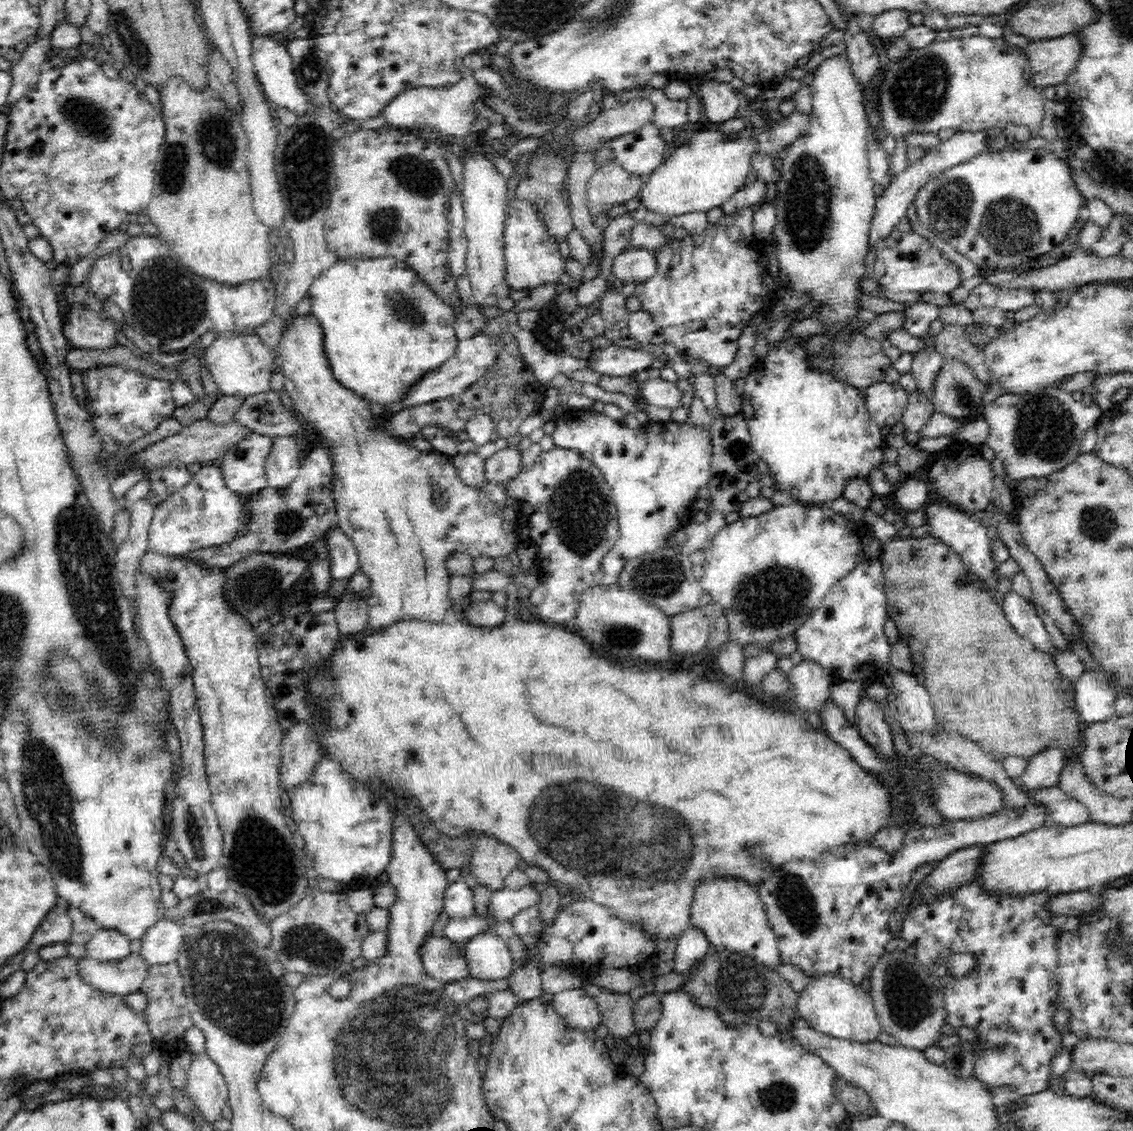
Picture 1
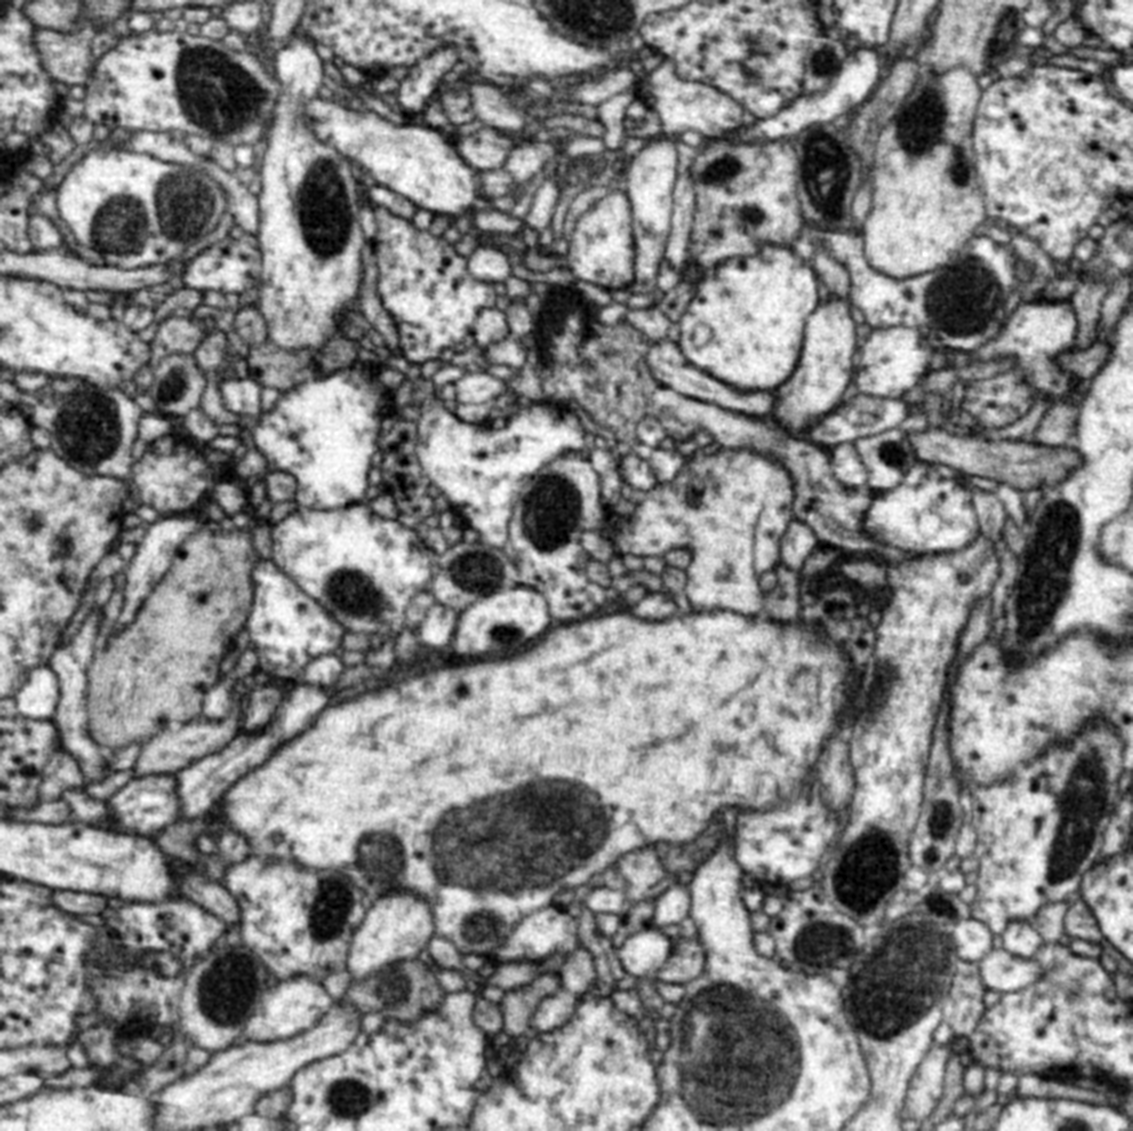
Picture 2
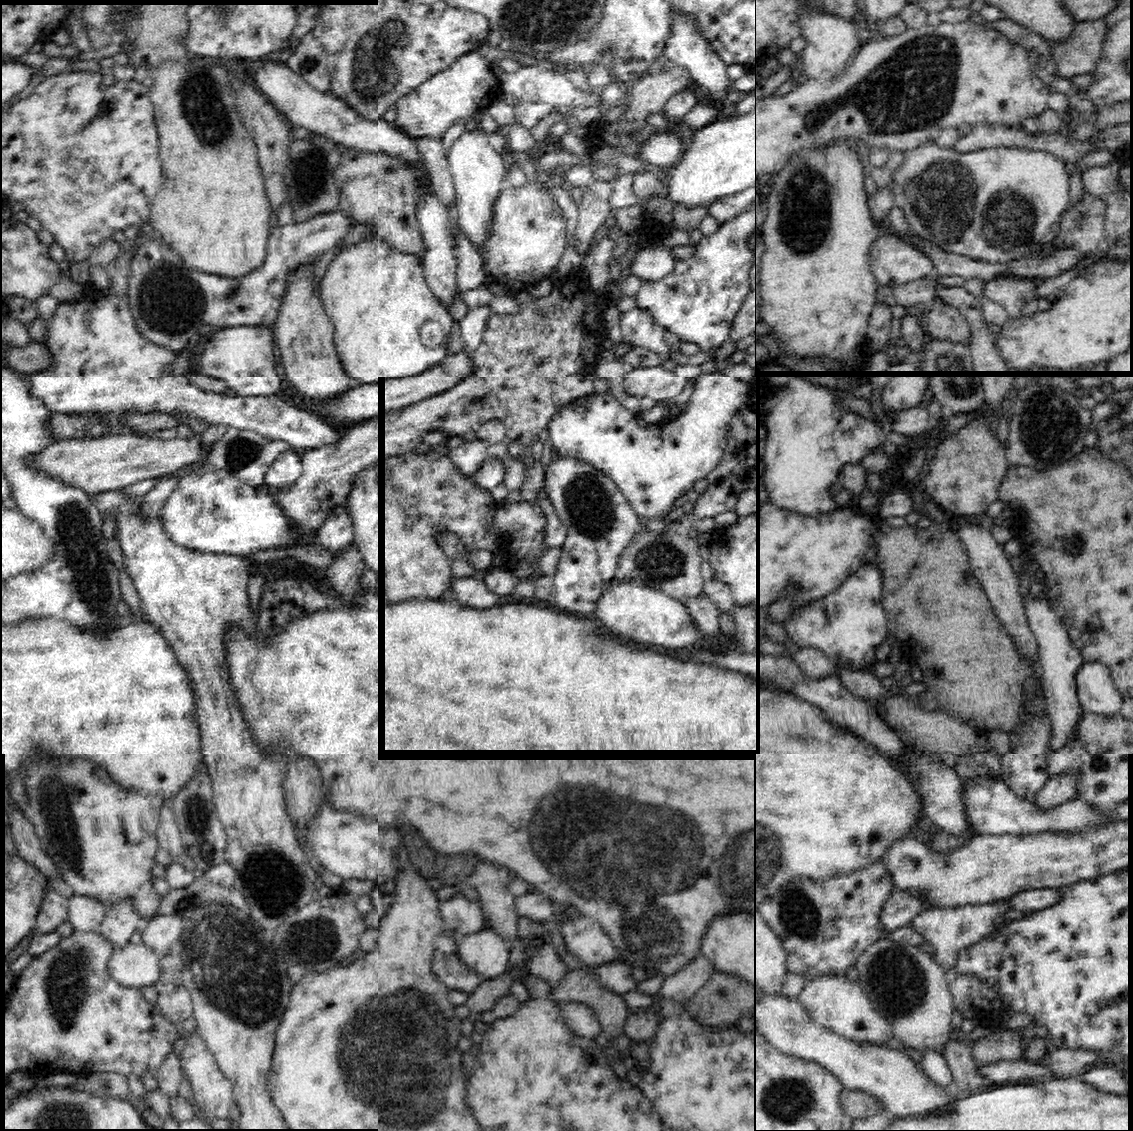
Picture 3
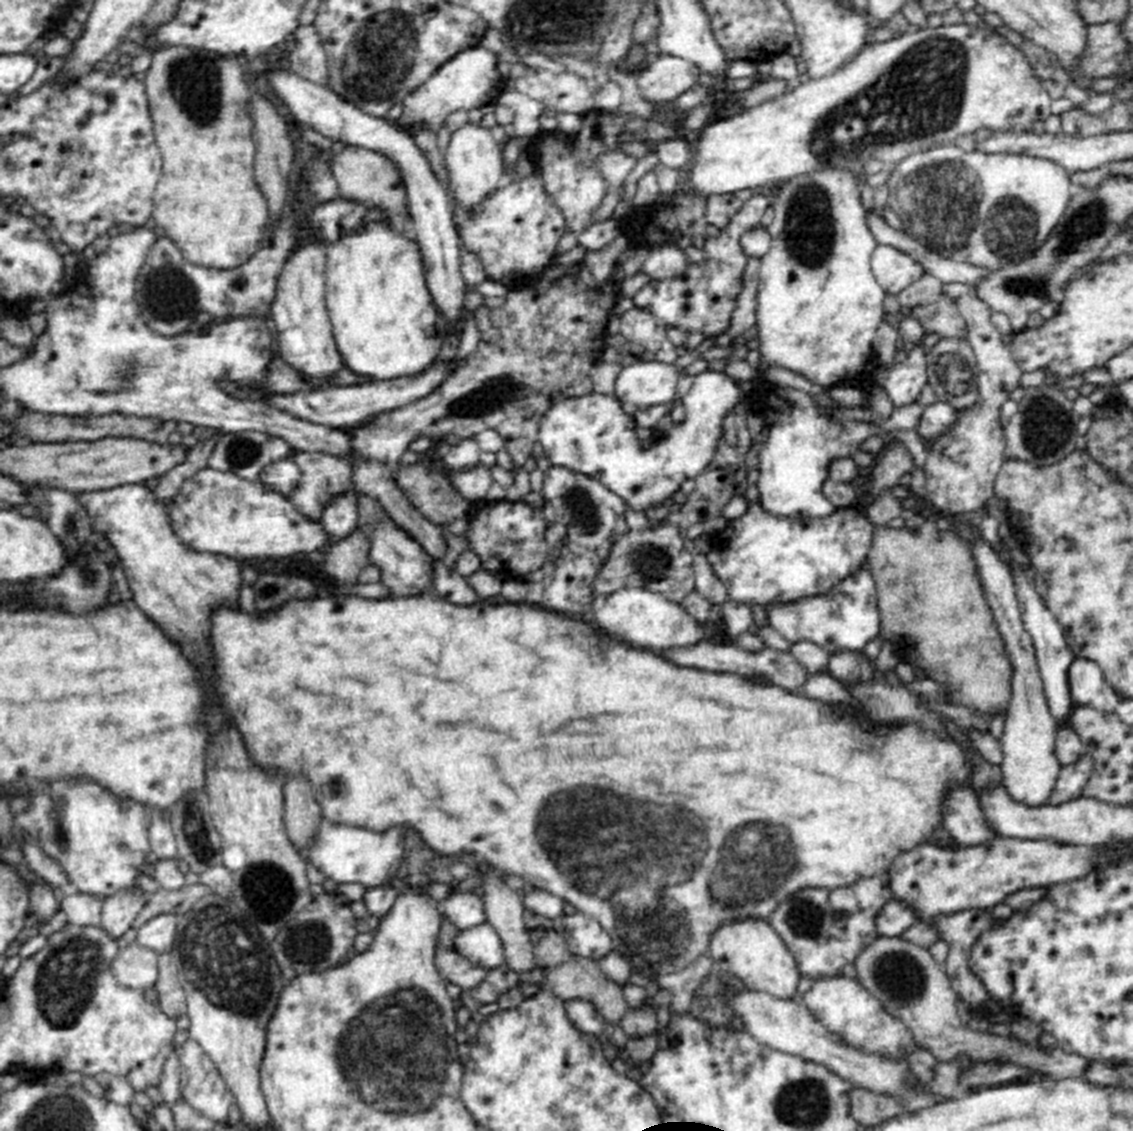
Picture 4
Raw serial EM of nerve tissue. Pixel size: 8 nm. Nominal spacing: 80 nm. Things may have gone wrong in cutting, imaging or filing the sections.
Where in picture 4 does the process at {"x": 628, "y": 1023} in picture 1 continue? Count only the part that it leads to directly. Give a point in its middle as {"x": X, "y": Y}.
{"x": 580, "y": 978}

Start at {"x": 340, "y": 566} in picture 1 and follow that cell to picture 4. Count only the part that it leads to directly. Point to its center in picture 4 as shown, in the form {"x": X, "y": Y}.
{"x": 339, "y": 519}

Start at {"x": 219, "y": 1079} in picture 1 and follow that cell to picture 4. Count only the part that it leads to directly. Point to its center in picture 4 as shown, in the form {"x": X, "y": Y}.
{"x": 201, "y": 1086}

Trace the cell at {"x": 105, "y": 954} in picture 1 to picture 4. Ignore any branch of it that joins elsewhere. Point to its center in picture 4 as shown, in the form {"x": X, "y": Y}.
{"x": 118, "y": 913}

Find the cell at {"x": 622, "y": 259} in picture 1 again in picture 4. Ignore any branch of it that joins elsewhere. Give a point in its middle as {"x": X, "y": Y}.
{"x": 664, "y": 262}

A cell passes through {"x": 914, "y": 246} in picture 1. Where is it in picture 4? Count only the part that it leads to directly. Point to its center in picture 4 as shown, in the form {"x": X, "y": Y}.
{"x": 894, "y": 270}

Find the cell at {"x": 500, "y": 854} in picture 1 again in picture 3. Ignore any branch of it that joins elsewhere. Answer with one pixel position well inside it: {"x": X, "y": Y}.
{"x": 499, "y": 906}

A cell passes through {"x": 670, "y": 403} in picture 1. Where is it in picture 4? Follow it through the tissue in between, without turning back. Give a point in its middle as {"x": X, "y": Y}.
{"x": 654, "y": 383}

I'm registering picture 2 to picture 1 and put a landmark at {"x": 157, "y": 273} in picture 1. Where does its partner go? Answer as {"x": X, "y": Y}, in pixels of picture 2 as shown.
{"x": 975, "y": 273}

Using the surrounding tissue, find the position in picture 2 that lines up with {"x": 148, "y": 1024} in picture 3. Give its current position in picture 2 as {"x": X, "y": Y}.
{"x": 988, "y": 1027}

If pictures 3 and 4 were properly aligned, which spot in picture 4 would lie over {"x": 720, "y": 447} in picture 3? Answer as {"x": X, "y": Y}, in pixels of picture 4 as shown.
{"x": 713, "y": 451}

